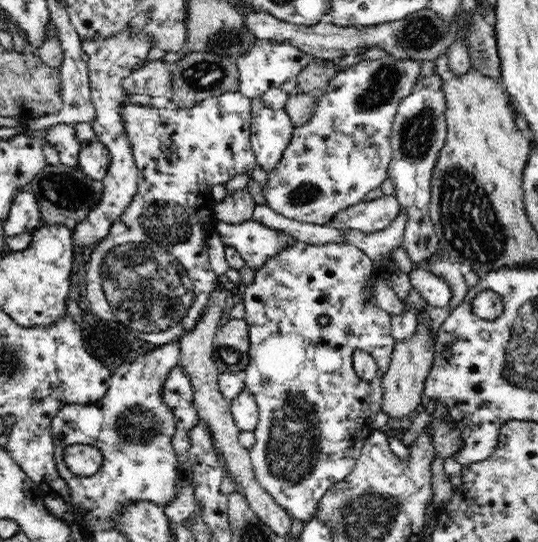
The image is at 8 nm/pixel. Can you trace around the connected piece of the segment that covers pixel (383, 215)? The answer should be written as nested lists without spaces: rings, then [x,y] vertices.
[[[381,196],[371,202],[359,202],[337,214],[327,226],[343,231],[357,230],[372,234],[387,229],[391,221],[399,216],[402,208],[396,196]]]

